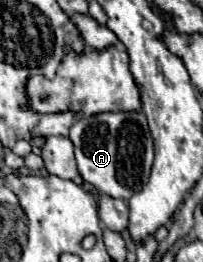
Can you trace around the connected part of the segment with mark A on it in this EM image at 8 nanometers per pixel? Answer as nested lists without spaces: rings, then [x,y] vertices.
[[[119,111],[83,117],[73,123],[69,139],[75,145],[75,159],[81,177],[101,193],[129,199],[133,193],[139,193],[145,187],[145,181],[149,181],[155,149],[143,111]]]

